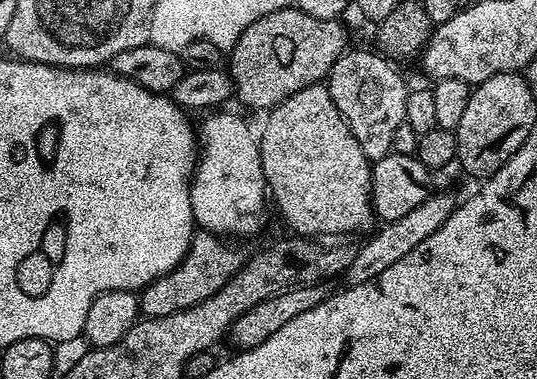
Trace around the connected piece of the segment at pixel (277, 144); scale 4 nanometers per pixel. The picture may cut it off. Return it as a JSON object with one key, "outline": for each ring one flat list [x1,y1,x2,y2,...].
{"outline":[[324,82,311,85,307,89,299,89,299,93,291,93,289,99,284,99,282,103,277,104,268,112,269,120,265,123,265,132,260,132,259,140,262,153,262,167,266,179,266,188,268,194,277,201,278,207,281,209,282,215,285,217,286,223,293,231,292,234,297,237,349,237,352,231,365,231,372,223,375,223,373,213,373,194,371,193,371,173,373,168,371,161,363,153,363,149,359,149,359,141,355,141,355,133,351,133,351,129,347,125,347,121,343,117,343,113,339,113,339,109,335,105,335,101,331,101,331,93,328,86]]}

